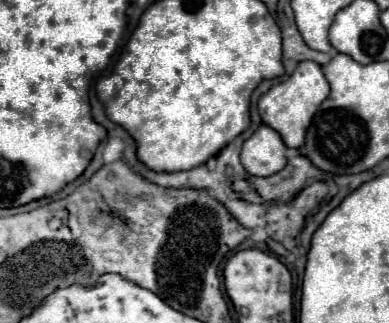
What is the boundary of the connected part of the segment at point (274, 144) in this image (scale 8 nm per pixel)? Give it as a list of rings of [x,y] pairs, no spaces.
[[[260,125],[254,135],[244,141],[240,161],[250,175],[270,177],[286,167],[286,145],[274,129]]]

